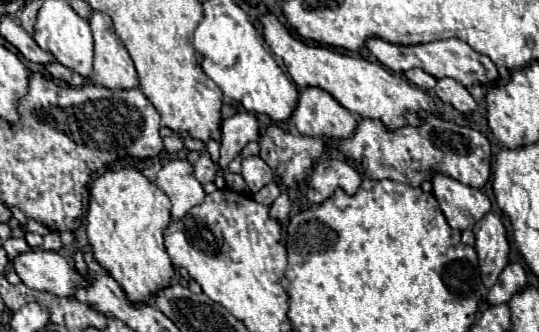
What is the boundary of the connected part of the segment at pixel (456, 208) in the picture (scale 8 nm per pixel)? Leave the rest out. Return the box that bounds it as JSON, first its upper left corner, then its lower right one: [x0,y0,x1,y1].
[432,174,490,228]

